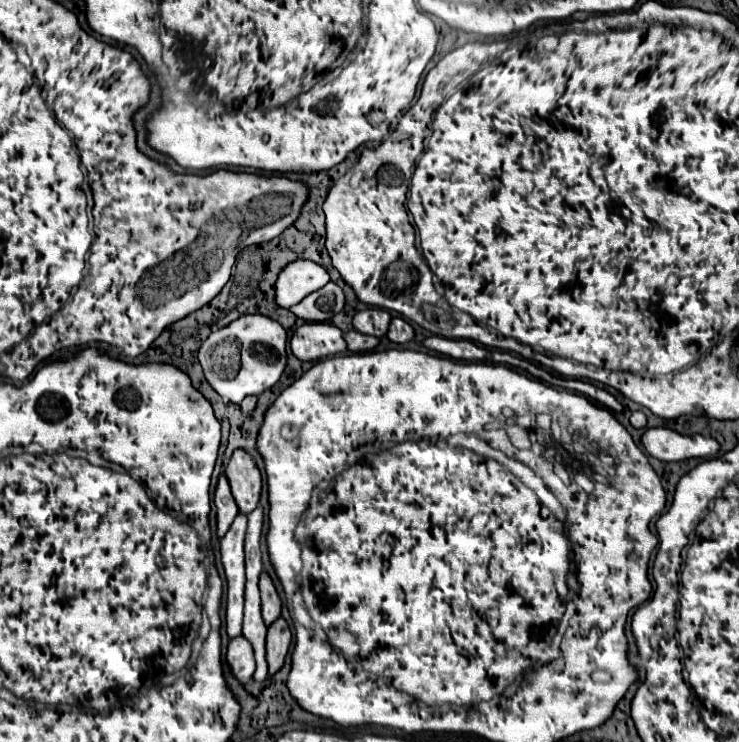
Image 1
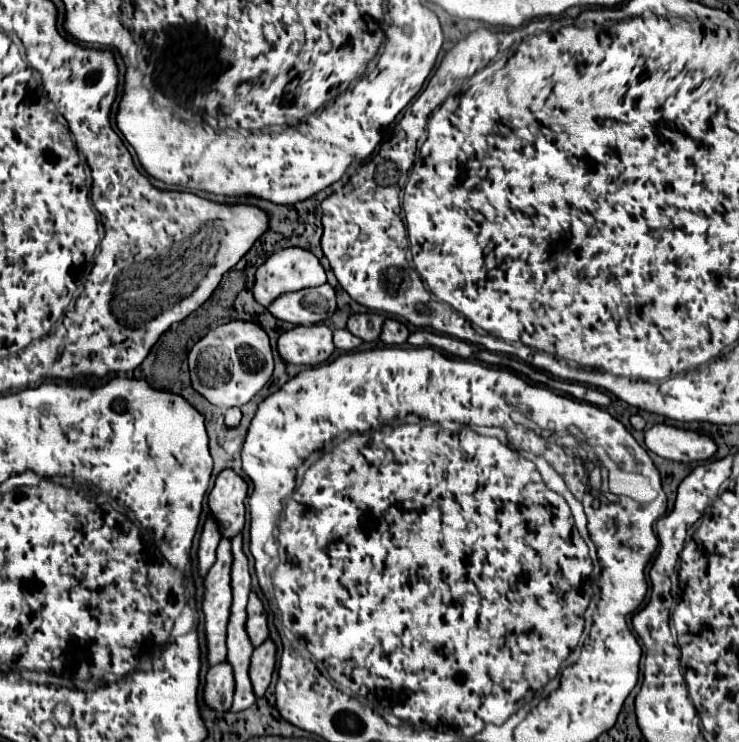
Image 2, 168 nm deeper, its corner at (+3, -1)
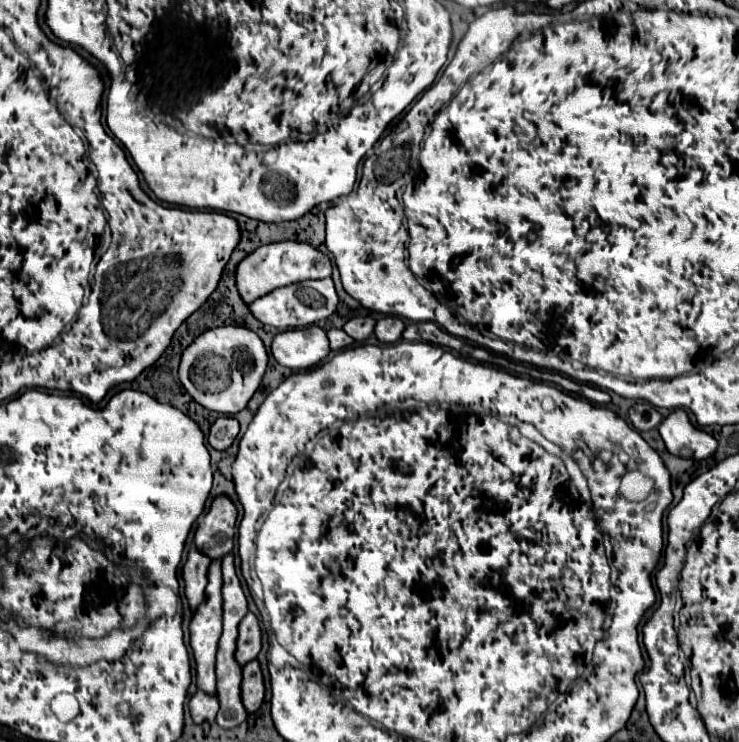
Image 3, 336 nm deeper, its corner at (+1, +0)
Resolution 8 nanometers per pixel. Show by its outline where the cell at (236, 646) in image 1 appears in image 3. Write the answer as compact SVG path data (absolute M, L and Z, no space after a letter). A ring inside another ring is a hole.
M198 691L192 699L190 699L190 715L196 723L208 721L212 723L216 719L220 705L218 705L218 695L208 695L204 691Z

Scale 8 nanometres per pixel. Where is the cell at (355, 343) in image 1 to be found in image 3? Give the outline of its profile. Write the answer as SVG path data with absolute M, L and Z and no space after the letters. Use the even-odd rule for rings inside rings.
M328 329L328 339L330 339L330 345L334 351L354 345L354 339L348 337L348 333L344 329Z

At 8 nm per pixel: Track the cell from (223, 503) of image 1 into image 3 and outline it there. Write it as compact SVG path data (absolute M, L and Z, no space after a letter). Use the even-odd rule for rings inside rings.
M196 547L190 549L188 561L184 563L184 569L182 569L182 577L186 583L186 597L188 597L188 603L192 609L196 609L204 597L210 563L212 563L212 559L206 553L198 551Z

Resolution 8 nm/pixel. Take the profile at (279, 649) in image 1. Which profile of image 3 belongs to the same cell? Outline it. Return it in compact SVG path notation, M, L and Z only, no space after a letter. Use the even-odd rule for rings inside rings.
M254 659L244 665L244 679L242 679L242 701L246 703L248 713L260 709L264 699L264 677L260 669L260 661Z

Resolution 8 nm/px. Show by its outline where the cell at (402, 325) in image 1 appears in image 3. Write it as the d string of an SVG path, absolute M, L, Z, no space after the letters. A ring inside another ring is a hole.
M382 317L378 323L376 323L376 329L374 329L374 335L378 337L378 341L382 343L396 343L402 339L402 333L404 333L406 325L402 319L398 317Z

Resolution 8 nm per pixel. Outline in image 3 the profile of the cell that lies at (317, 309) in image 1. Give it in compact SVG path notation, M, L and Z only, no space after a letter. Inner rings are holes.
M330 277L320 279L320 281L302 281L302 283L294 283L288 287L280 287L264 295L262 299L250 303L250 311L260 323L276 327L280 331L302 329L306 325L318 323L330 317L336 311L336 307L338 307L338 295L334 291L334 283Z

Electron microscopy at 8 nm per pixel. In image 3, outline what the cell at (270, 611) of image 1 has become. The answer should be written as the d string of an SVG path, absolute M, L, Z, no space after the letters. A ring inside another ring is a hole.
M248 613L244 621L240 623L240 635L238 635L238 649L236 649L236 661L240 665L246 665L248 661L256 659L262 649L262 631L258 617L254 613Z

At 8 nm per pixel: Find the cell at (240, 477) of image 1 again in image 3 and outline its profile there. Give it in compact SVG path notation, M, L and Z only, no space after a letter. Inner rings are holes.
M228 495L214 497L210 511L200 519L196 529L196 547L208 557L224 557L234 547L238 509Z

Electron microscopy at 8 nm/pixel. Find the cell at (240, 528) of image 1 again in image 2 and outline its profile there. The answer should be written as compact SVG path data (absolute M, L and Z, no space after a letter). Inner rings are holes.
M222 538L216 550L216 562L204 578L204 596L202 596L202 612L204 612L204 632L206 632L206 652L208 652L208 666L216 666L226 660L226 626L230 618L230 604L232 604L232 588L230 588L230 540Z

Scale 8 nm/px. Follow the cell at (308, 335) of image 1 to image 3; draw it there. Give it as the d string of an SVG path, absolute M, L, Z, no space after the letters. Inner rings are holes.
M322 327L292 329L278 333L272 341L274 359L290 369L310 369L324 361L330 353L330 341Z

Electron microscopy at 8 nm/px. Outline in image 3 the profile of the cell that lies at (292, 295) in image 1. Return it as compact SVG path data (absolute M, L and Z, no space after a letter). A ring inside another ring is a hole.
M280 241L280 243L270 243L252 251L236 269L236 285L242 299L246 303L252 303L278 287L286 287L306 279L326 279L330 277L330 273L332 273L332 263L328 255L324 255L322 251L314 249L308 243Z

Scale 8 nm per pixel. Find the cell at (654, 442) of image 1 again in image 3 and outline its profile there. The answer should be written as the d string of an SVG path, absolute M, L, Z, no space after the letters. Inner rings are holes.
M672 411L658 429L666 449L676 457L690 453L690 457L694 459L706 459L718 447L718 441L710 433L690 423L686 411Z

